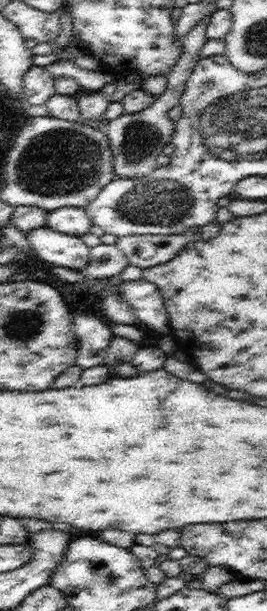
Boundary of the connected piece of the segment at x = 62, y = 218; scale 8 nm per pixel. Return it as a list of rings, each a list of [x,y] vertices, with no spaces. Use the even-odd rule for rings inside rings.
[[[66,206],[52,211],[47,225],[64,233],[83,236],[92,231],[95,223],[87,208]]]

